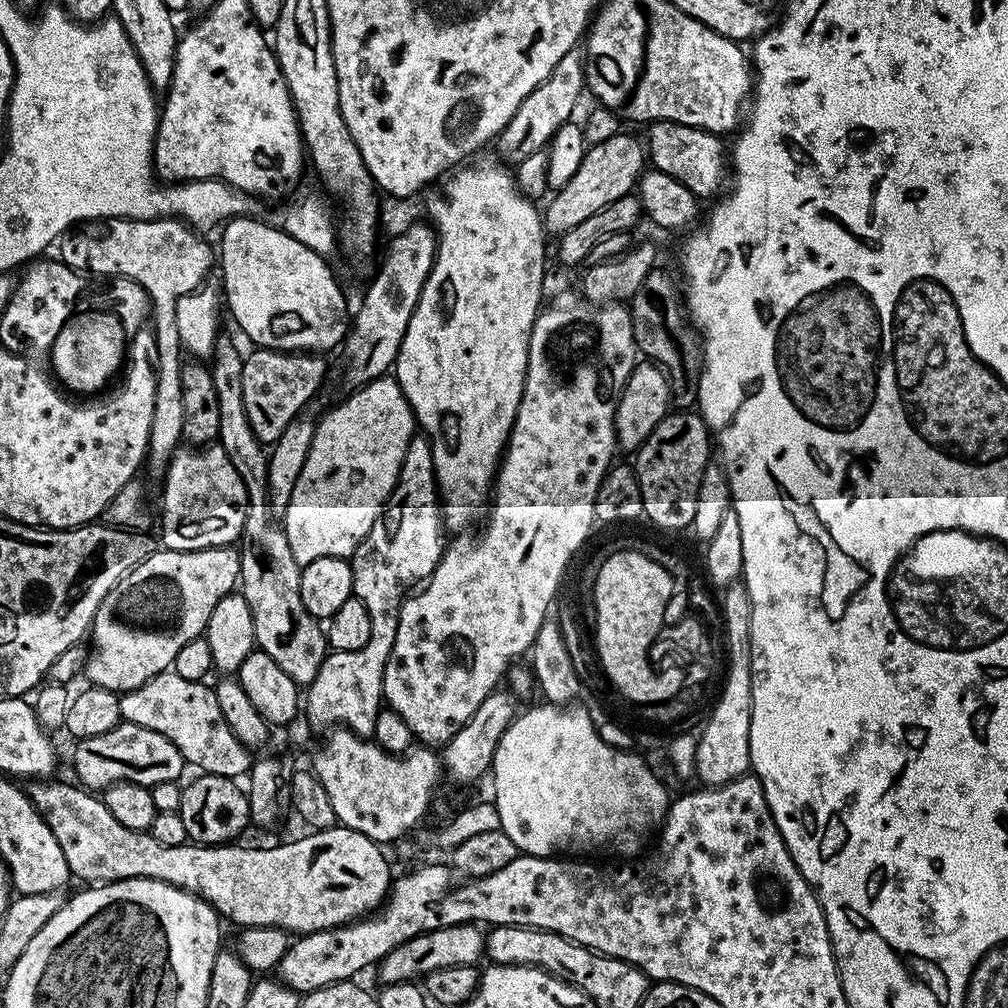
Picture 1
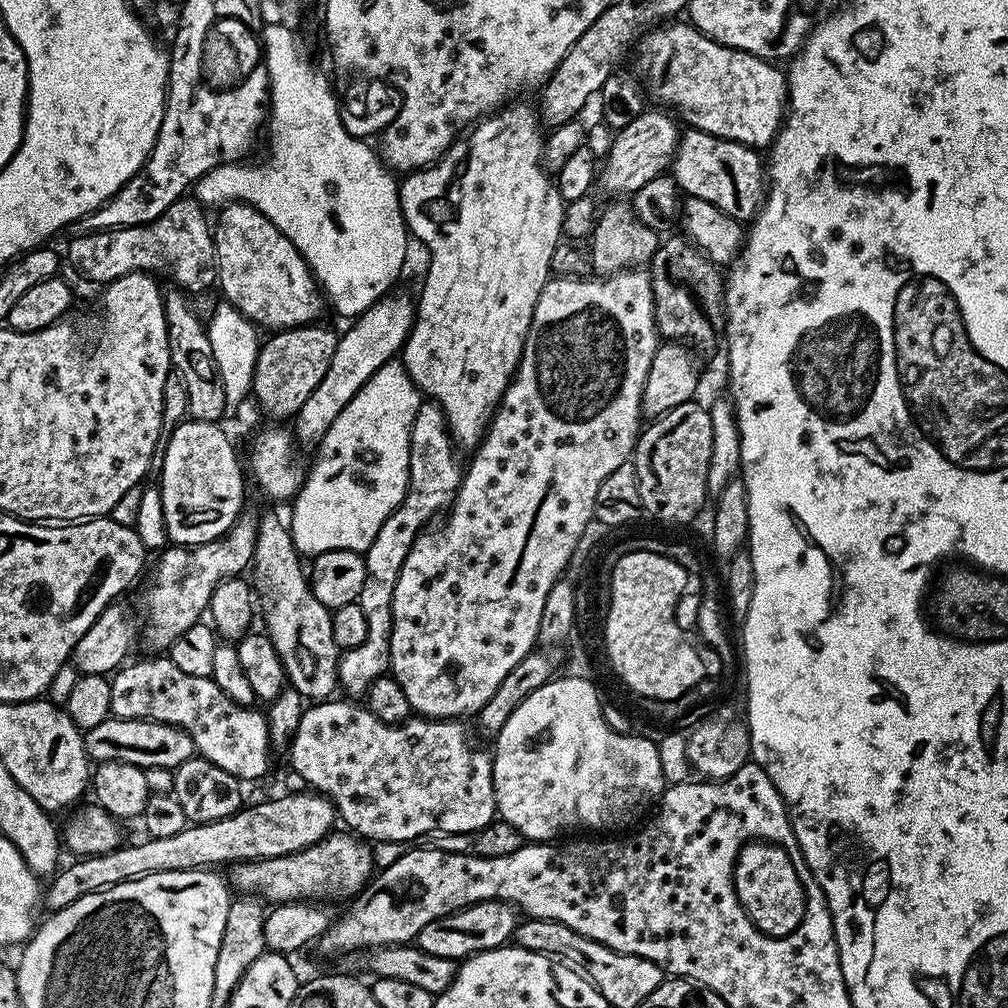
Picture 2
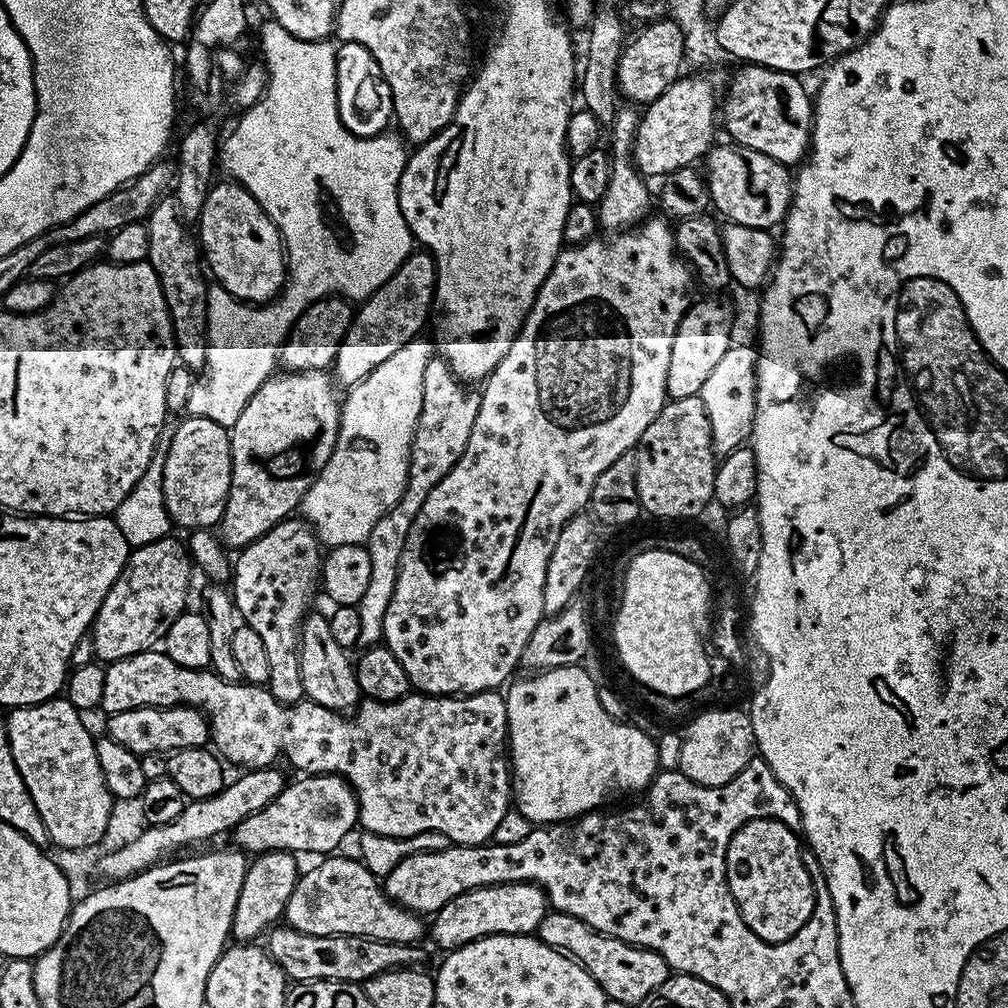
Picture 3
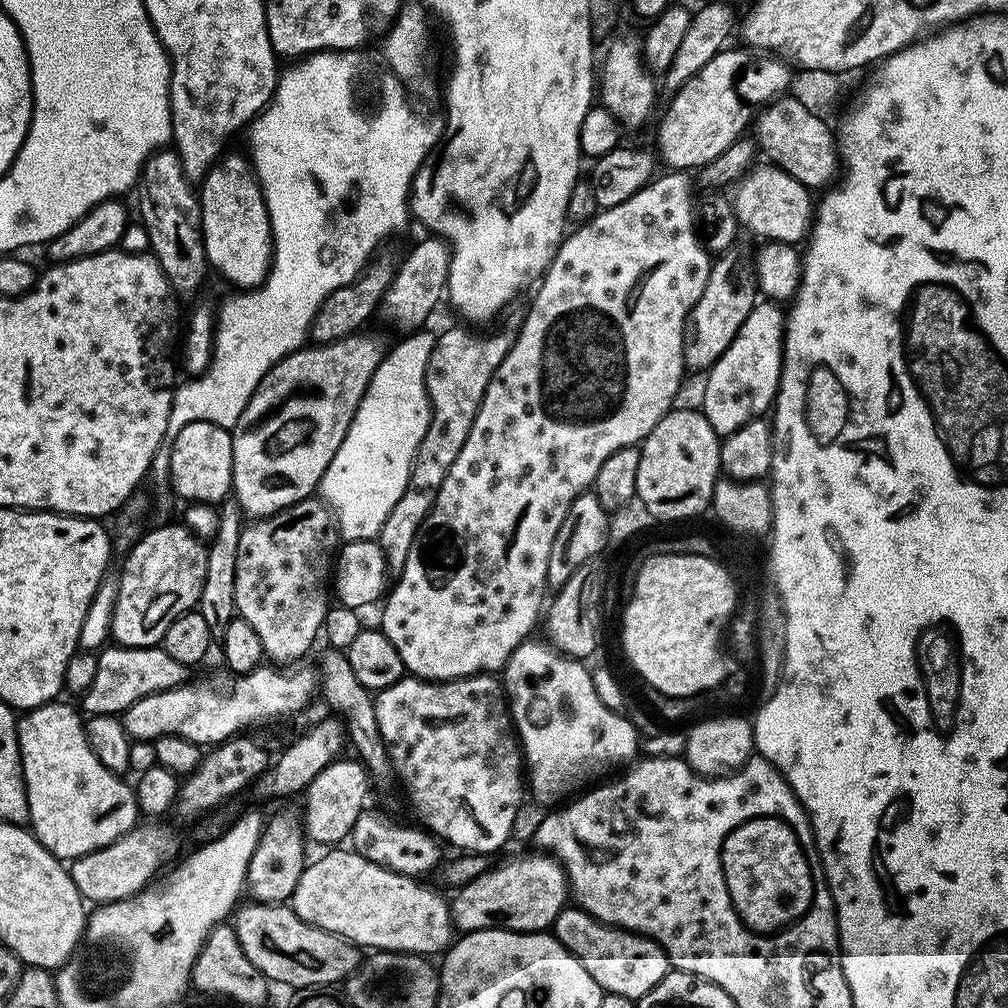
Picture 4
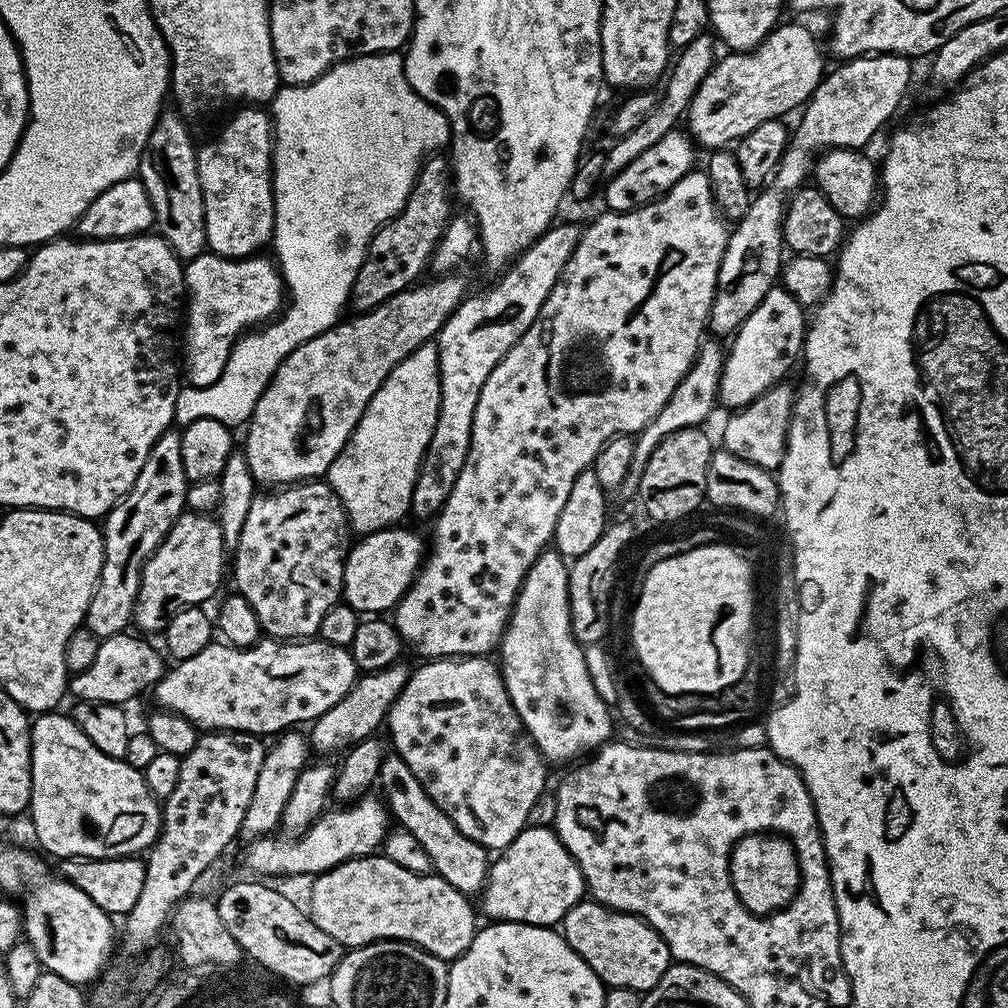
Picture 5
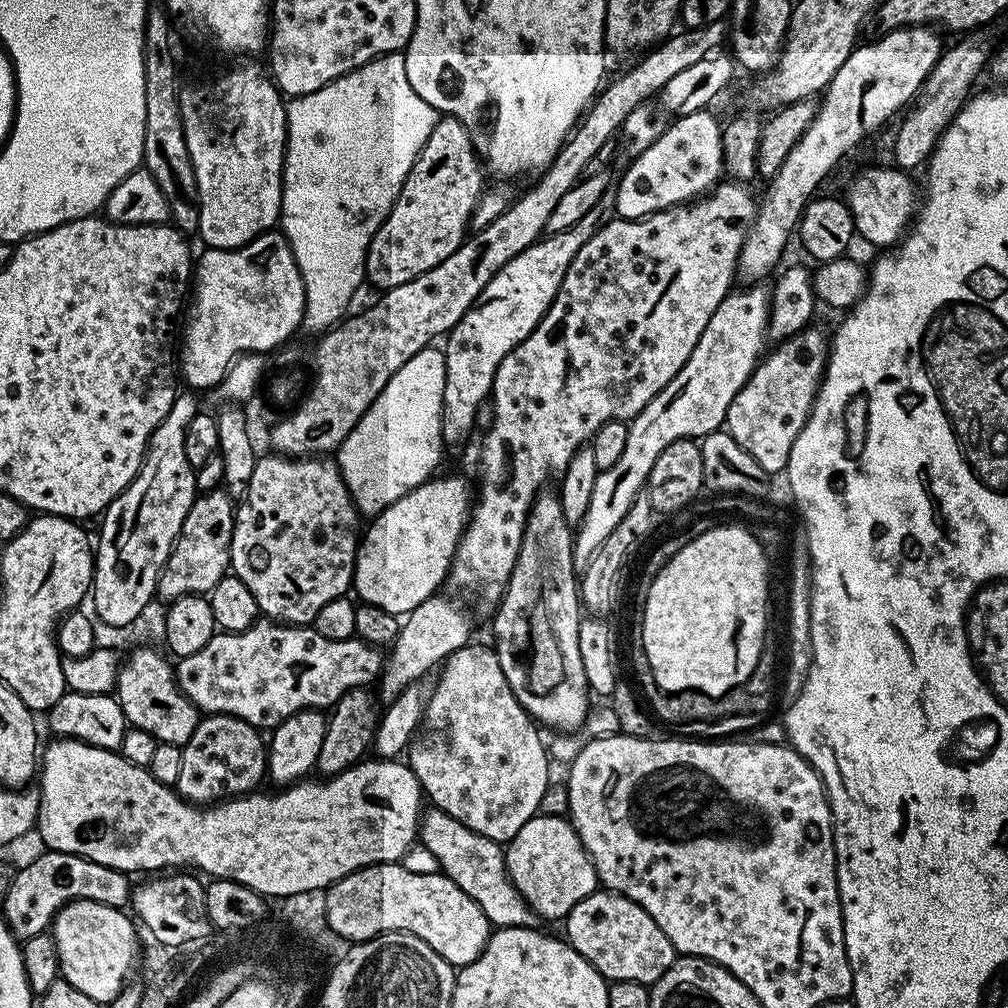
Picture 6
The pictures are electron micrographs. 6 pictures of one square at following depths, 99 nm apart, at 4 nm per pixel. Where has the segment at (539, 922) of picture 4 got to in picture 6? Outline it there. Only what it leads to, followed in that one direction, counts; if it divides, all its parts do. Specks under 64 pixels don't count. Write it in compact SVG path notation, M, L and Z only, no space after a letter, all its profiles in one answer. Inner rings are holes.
M532 816L530 822L526 822L526 826L522 826L522 830L518 830L518 834L514 834L514 838L507 841L504 861L508 867L508 876L514 882L518 894L522 894L522 898L532 907L537 917L543 919L545 916L548 920L563 921L570 914L570 910L574 910L574 906L582 902L582 898L598 888L594 862L582 846L572 821L563 816Z

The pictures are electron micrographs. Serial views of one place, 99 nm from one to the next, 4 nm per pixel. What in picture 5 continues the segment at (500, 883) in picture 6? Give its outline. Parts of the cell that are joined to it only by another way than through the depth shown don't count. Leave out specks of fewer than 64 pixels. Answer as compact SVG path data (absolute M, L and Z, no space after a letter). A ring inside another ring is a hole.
M395 754L385 755L378 777L379 795L382 797L393 821L401 829L409 832L418 840L419 846L429 856L431 871L441 876L450 886L465 894L476 894L483 889L484 879L488 877L490 867L489 853L474 838L466 838L446 814L430 797L426 790L414 778L414 770Z

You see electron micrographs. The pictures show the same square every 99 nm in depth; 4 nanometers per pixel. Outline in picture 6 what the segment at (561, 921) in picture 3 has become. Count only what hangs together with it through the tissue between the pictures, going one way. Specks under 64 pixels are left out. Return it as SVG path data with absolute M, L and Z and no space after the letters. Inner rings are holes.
M591 892L564 917L562 927L572 948L578 950L578 954L582 954L582 958L586 958L586 962L590 962L590 966L598 969L609 982L625 980L651 986L678 958L670 938L658 930L658 922L654 922L638 902L630 902L630 898L619 896L617 892Z

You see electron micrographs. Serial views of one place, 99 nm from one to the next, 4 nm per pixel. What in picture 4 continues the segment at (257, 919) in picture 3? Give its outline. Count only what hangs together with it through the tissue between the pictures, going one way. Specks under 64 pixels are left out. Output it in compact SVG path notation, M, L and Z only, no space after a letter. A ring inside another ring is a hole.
M299 807L280 808L271 817L267 817L264 832L260 836L258 846L250 858L248 867L248 879L246 881L247 895L252 895L251 899L257 904L284 904L291 901L294 890L298 886L298 878L302 878L306 857L304 857L304 844L306 837L304 834L304 821Z

